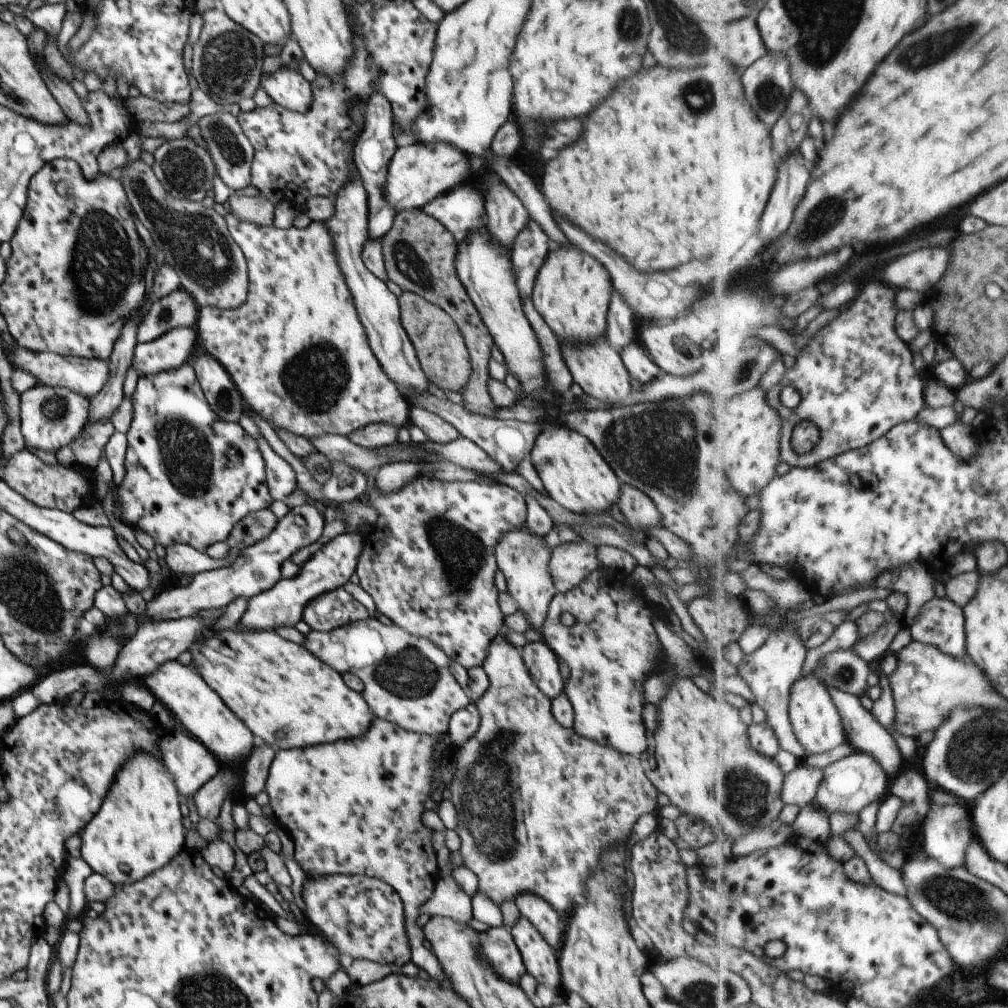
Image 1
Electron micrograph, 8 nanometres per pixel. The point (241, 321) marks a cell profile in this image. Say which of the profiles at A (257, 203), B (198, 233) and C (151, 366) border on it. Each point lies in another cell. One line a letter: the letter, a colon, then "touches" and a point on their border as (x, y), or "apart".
A: touches (247, 221)
B: touches (245, 268)
C: touches (195, 334)

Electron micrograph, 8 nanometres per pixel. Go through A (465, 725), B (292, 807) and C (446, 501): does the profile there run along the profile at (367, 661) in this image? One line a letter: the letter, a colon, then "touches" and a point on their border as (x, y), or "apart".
A: touches (452, 713)
B: touches (403, 727)
C: touches (424, 638)

